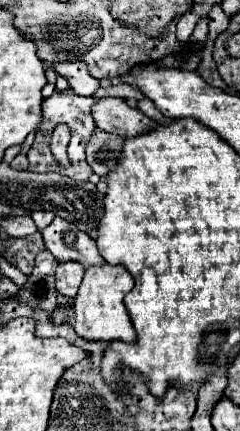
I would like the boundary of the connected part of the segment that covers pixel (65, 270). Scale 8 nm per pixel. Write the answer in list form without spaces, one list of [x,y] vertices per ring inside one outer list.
[[[75,261],[59,263],[57,271],[55,271],[57,293],[61,293],[65,297],[75,297],[79,285],[81,285],[81,279],[83,279],[83,271],[85,271],[85,267],[81,263],[75,263]]]

